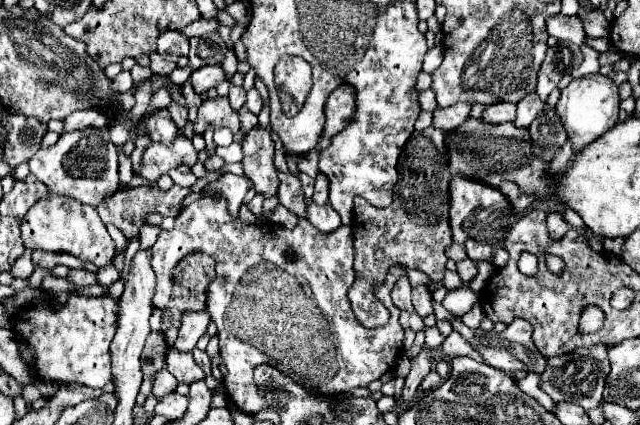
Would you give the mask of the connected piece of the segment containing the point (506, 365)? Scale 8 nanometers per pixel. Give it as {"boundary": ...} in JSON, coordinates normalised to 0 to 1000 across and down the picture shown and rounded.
{"boundary":[[[678,711],[677,729],[681,753],[702,755],[705,765],[708,765],[708,776],[714,779],[739,821],[748,826],[748,835],[755,840],[755,849],[758,849],[761,859],[767,859],[767,864],[773,864],[773,868],[780,868],[780,873],[789,873],[789,878],[805,878],[808,868],[823,868],[823,873],[833,873],[833,878],[839,878],[839,882],[848,878],[855,845],[839,826],[839,816],[836,816],[836,807],[833,807],[833,798],[830,798],[830,784],[833,784],[830,760],[811,751],[811,755],[802,755],[798,765],[792,765],[792,774],[783,779],[783,784],[777,784],[777,779],[761,779],[761,784],[758,784],[752,769],[748,769],[748,774],[733,774],[733,769],[727,769],[727,765],[717,755],[717,748],[708,744],[688,713]]]}

